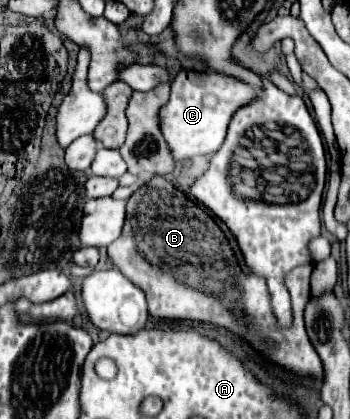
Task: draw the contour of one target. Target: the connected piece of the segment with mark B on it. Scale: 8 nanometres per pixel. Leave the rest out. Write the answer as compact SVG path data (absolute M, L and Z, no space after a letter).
M154 177L128 199L124 231L108 245L108 257L114 267L146 293L152 317L190 319L224 327L254 345L266 361L282 367L286 373L302 379L324 379L322 361L304 329L304 305L310 299L312 267L296 267L284 275L292 297L294 325L292 329L278 327L270 309L266 279L240 267L220 225L168 179Z

